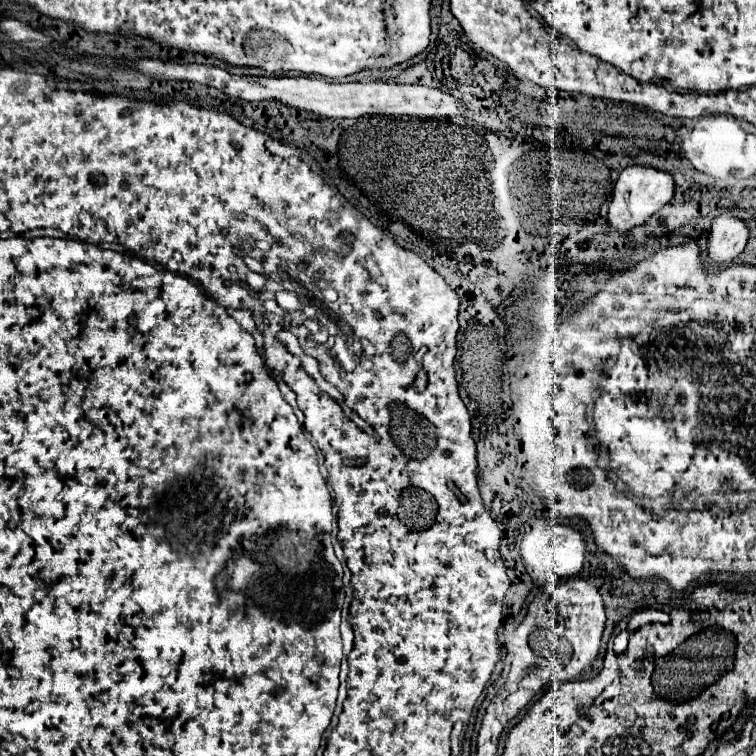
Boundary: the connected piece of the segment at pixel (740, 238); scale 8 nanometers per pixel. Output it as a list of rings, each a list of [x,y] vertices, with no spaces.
[[[722,212],[712,220],[710,240],[708,240],[708,258],[712,266],[730,264],[748,242],[748,224],[734,216],[732,212]]]

